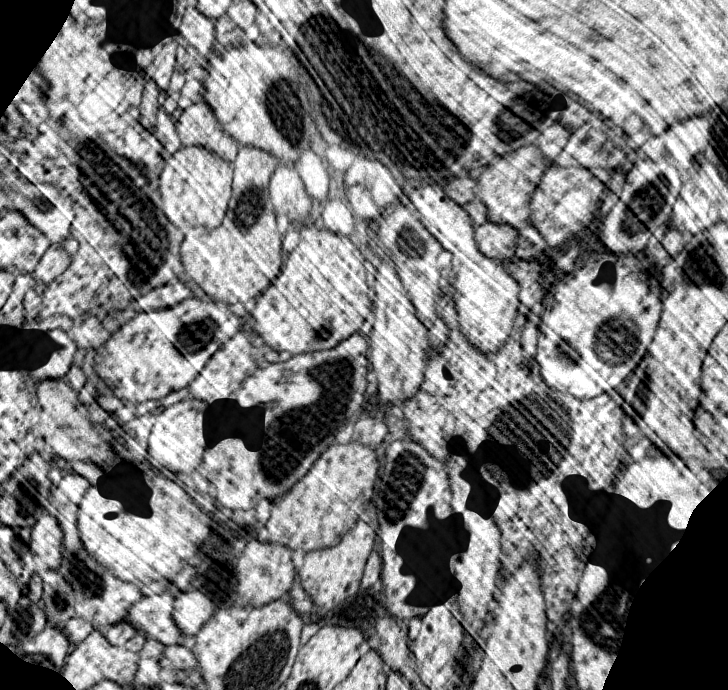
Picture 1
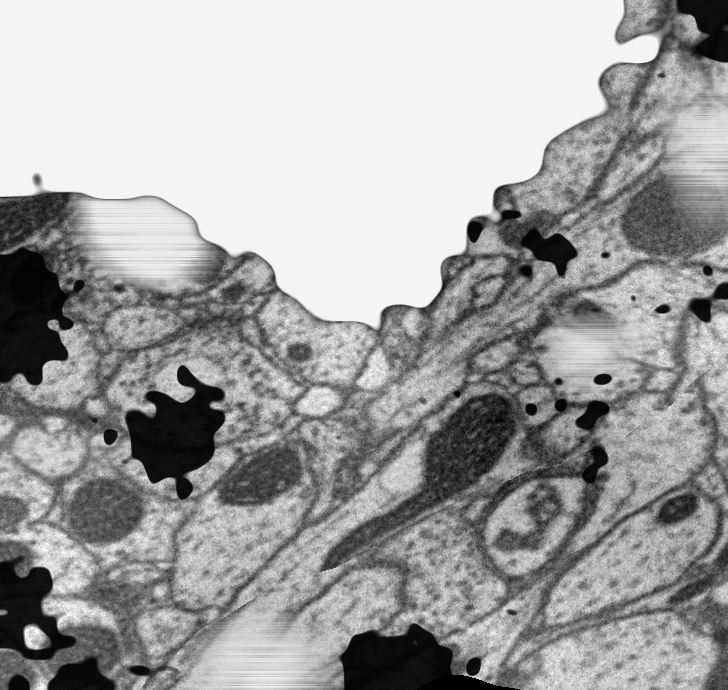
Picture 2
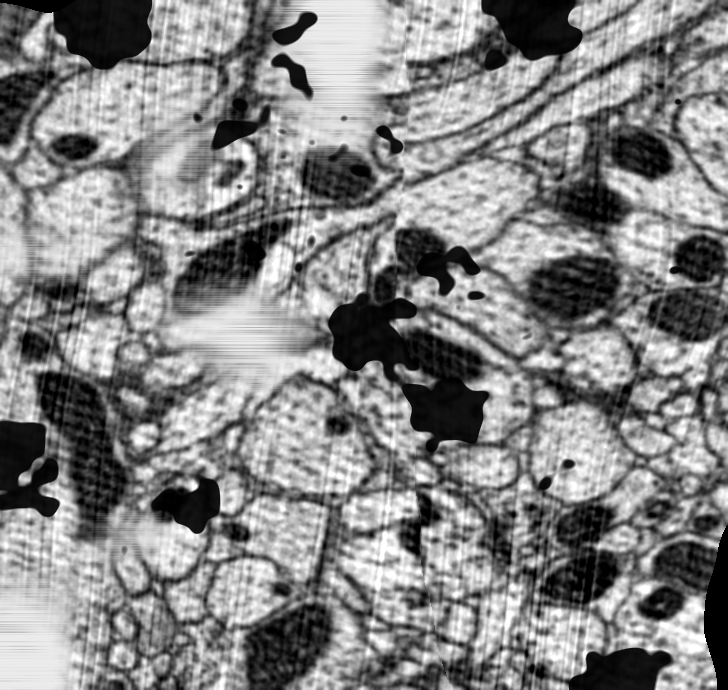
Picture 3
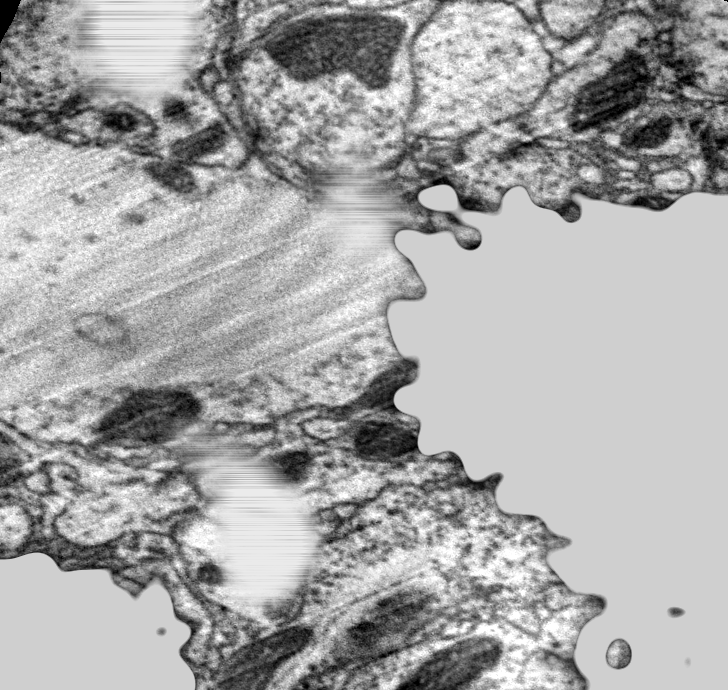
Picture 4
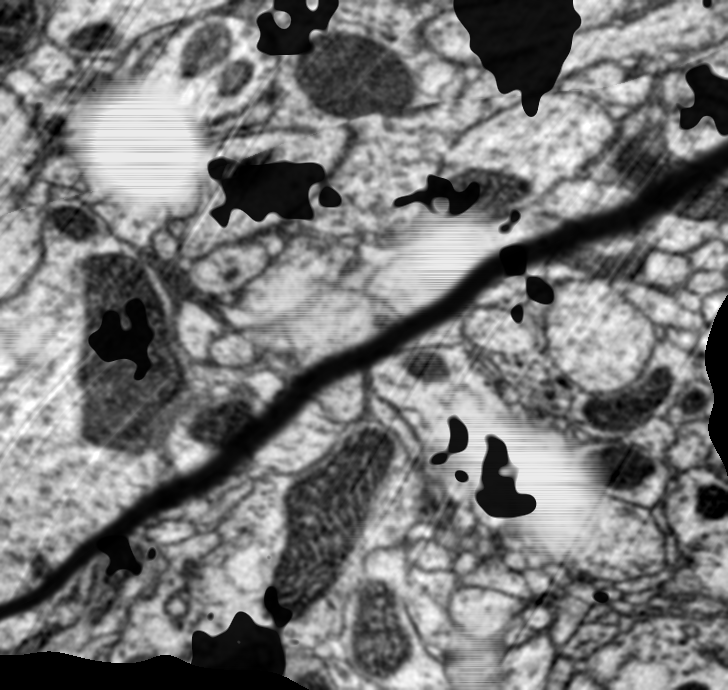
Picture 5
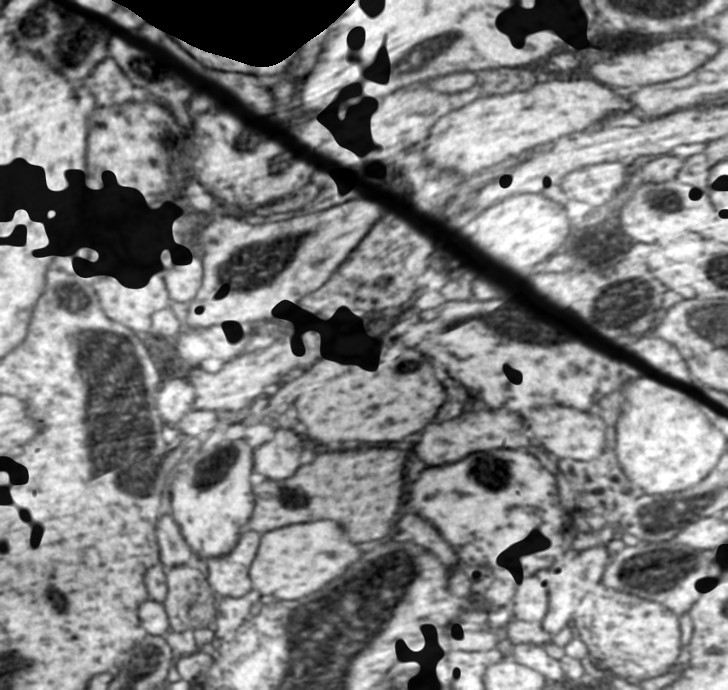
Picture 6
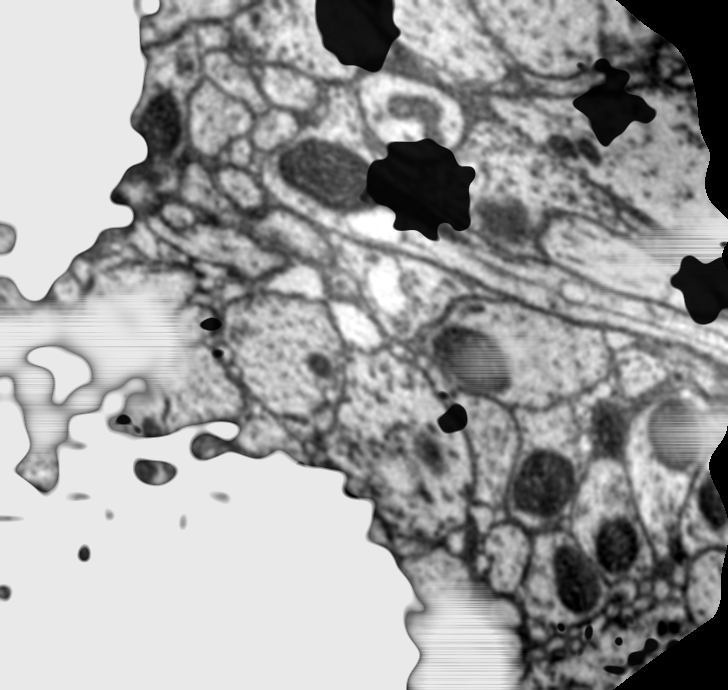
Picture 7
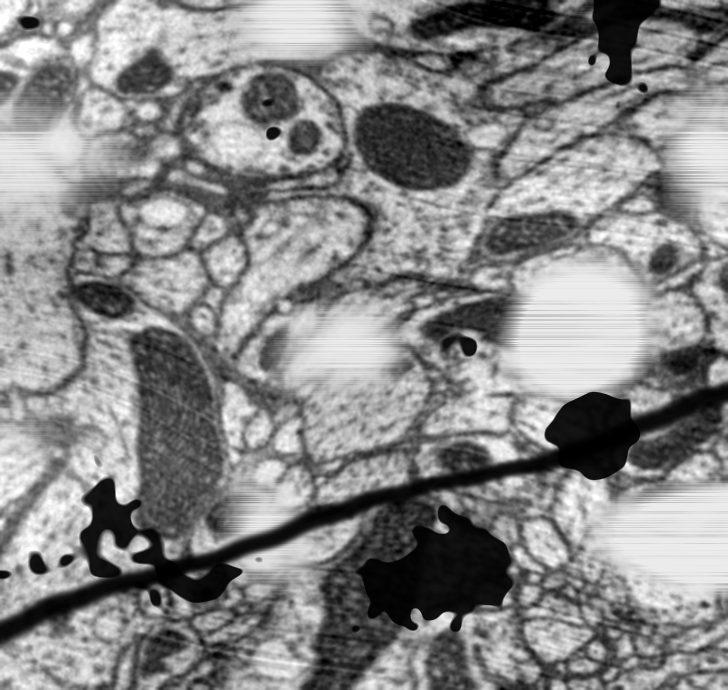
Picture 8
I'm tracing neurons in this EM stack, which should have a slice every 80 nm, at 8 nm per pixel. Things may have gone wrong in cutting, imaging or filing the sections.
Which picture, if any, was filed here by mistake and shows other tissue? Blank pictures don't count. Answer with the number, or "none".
4

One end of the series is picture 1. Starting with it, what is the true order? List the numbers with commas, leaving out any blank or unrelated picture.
1, 8, 5, 6, 3, 7, 2

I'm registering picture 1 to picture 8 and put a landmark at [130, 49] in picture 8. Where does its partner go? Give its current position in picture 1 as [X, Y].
[727, 263]

